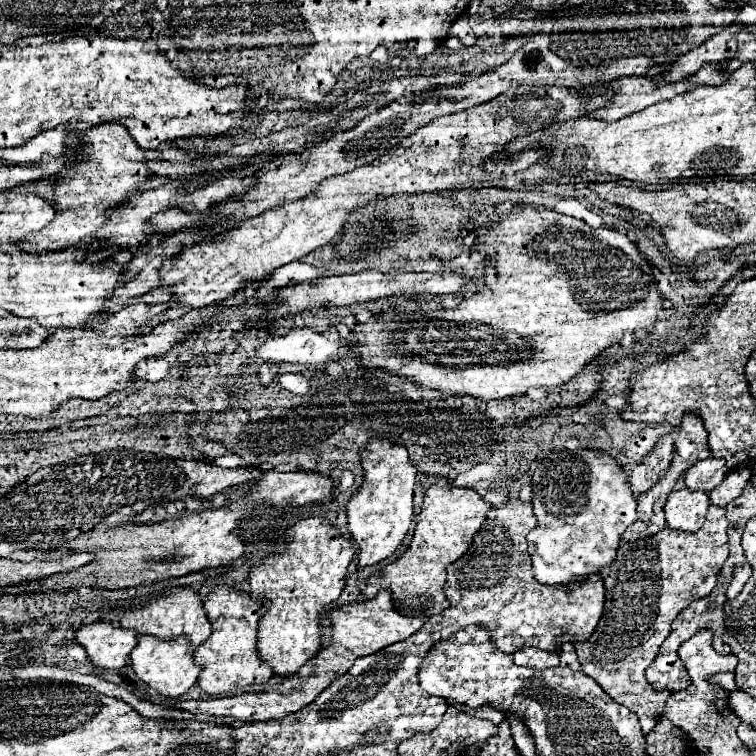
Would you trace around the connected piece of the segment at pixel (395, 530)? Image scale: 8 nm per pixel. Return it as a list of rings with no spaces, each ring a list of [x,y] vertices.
[[[370,439],[362,451],[364,481],[348,499],[348,531],[360,547],[358,567],[370,567],[396,553],[412,523],[412,489],[416,469],[404,445],[388,439]]]

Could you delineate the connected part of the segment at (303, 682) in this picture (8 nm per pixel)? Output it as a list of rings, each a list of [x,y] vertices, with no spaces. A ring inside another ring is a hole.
[[[386,589],[378,591],[378,595],[372,601],[334,607],[328,611],[328,617],[334,627],[332,639],[326,641],[322,649],[314,657],[310,657],[294,675],[282,679],[280,683],[268,685],[266,691],[256,691],[256,693],[244,691],[242,695],[236,695],[236,697],[218,697],[218,699],[206,699],[206,701],[178,701],[174,707],[182,711],[190,711],[194,715],[206,713],[214,717],[232,717],[234,721],[282,719],[298,711],[302,705],[310,703],[310,699],[316,699],[338,675],[344,675],[346,669],[350,669],[358,657],[370,655],[372,651],[380,651],[396,641],[408,639],[424,623],[418,617],[398,615],[398,611],[394,611],[392,607],[392,595]]]

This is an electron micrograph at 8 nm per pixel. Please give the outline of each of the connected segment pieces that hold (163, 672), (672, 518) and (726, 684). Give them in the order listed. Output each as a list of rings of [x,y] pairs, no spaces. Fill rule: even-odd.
[[[140,635],[138,645],[130,653],[130,665],[144,683],[148,683],[152,689],[166,697],[184,695],[196,683],[200,673],[198,665],[194,663],[194,647],[190,645],[190,639],[186,639],[186,635],[168,641],[154,635]]]
[[[690,489],[672,491],[664,507],[666,523],[672,529],[682,529],[692,533],[702,527],[708,507],[710,507],[710,497],[704,491],[690,491]]]
[[[718,673],[716,677],[710,677],[710,683],[718,685],[720,689],[726,689],[726,691],[736,691],[734,673]]]

